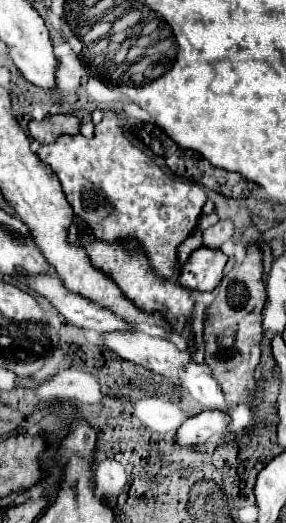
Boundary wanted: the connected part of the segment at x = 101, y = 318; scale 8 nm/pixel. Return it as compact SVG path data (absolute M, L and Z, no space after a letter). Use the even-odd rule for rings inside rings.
M41 275L35 279L27 279L29 287L37 291L41 297L49 299L59 313L79 329L91 329L97 333L111 333L111 331L131 331L135 329L125 319L117 317L113 311L99 307L97 303L89 301L87 297L69 291L57 277Z

